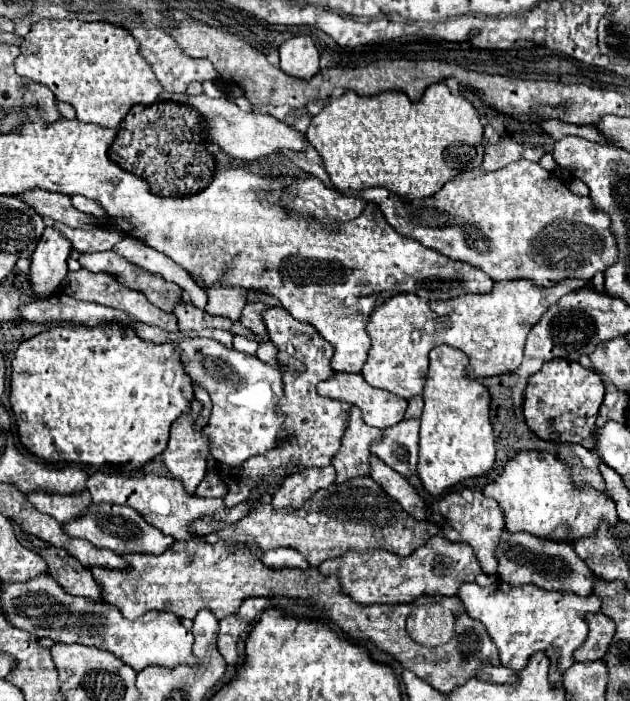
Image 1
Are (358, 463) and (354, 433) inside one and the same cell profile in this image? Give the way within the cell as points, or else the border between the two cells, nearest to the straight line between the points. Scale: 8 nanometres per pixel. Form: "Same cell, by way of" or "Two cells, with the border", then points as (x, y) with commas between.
Same cell, by way of (360, 446)

